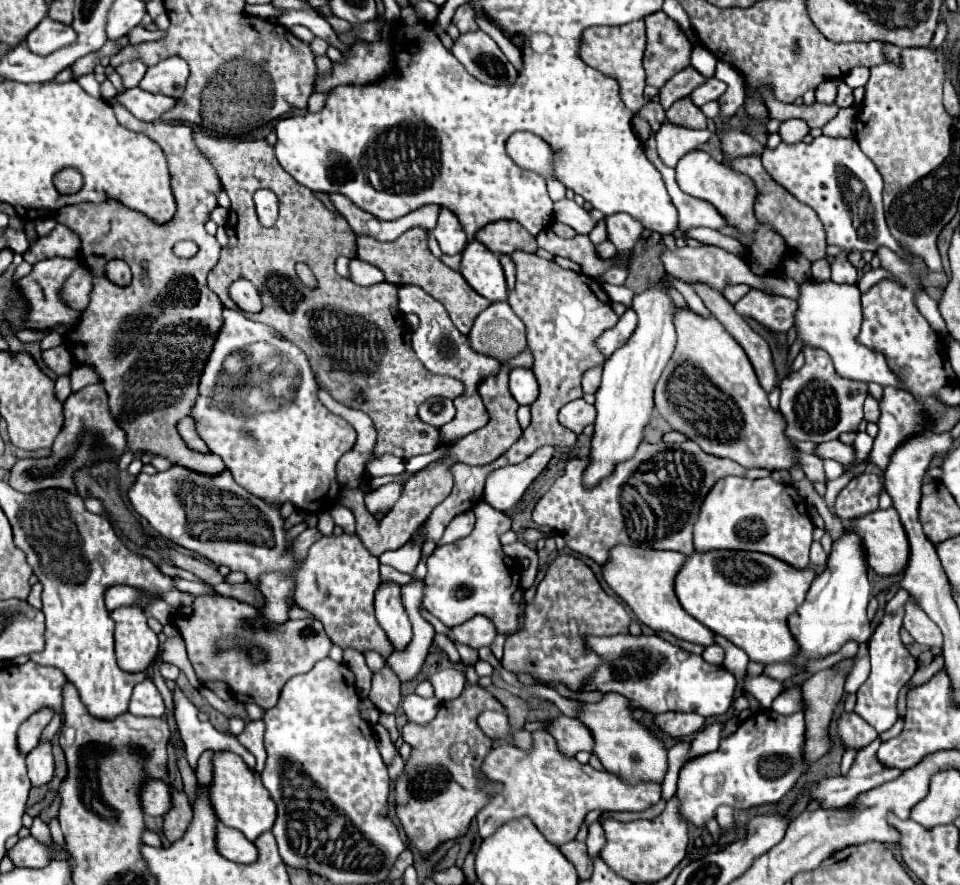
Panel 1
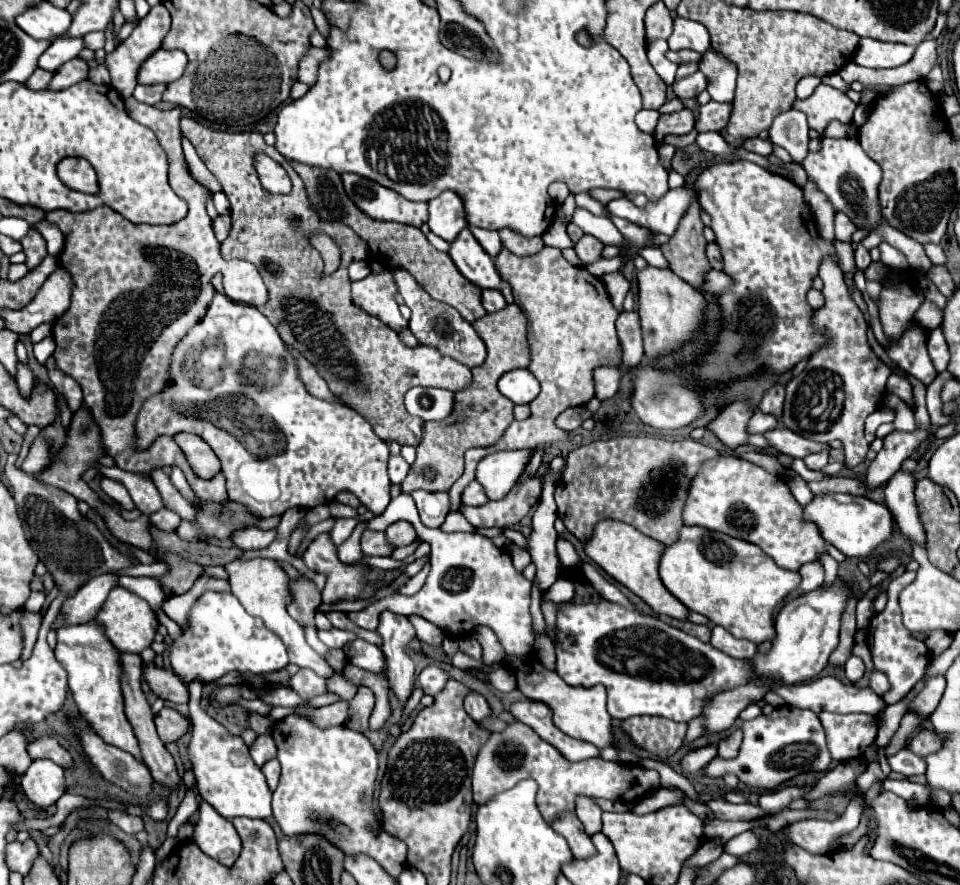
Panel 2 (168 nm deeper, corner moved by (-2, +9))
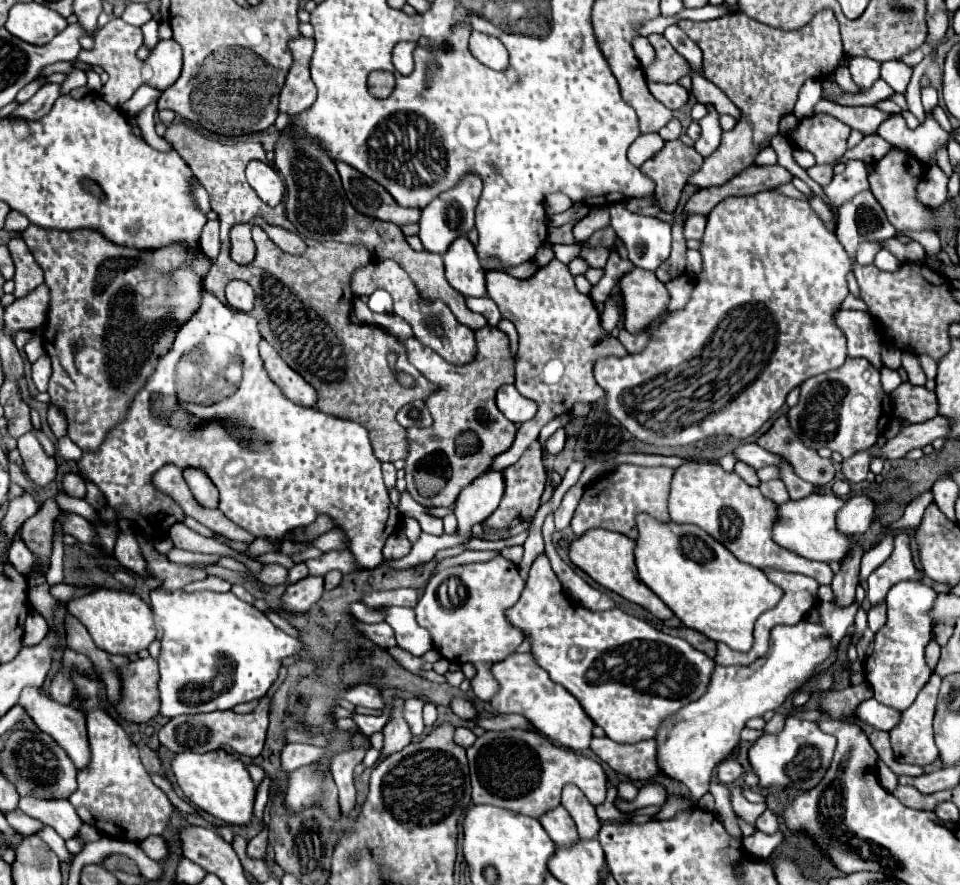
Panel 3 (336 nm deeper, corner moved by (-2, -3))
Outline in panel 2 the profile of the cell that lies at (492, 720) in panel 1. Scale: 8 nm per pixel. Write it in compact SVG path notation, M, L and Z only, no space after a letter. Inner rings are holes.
M468 692L468 696L464 698L464 710L476 720L480 722L482 718L490 716L490 706L486 702L486 698L482 694L476 694L476 692Z

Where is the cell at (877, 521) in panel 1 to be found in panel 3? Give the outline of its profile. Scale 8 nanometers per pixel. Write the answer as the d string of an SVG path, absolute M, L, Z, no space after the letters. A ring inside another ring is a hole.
M816 492L808 498L788 500L786 504L780 504L778 520L774 524L774 542L808 560L842 562L852 546L852 536L842 534L836 524L838 508L842 508L842 504L846 502L832 492L824 492L824 494Z

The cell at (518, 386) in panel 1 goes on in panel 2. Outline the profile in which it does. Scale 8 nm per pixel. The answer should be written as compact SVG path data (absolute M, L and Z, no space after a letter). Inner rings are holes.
M518 368L506 372L498 380L498 390L514 404L530 404L538 396L540 384L530 372L526 372L526 368Z

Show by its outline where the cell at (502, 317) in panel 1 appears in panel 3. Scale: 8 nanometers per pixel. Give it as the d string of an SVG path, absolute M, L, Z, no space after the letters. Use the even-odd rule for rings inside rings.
M482 296L482 298L466 298L466 306L472 310L472 312L478 312L482 314L490 326L498 326L500 322L500 310L498 306L494 304L494 300L490 300L488 296Z

